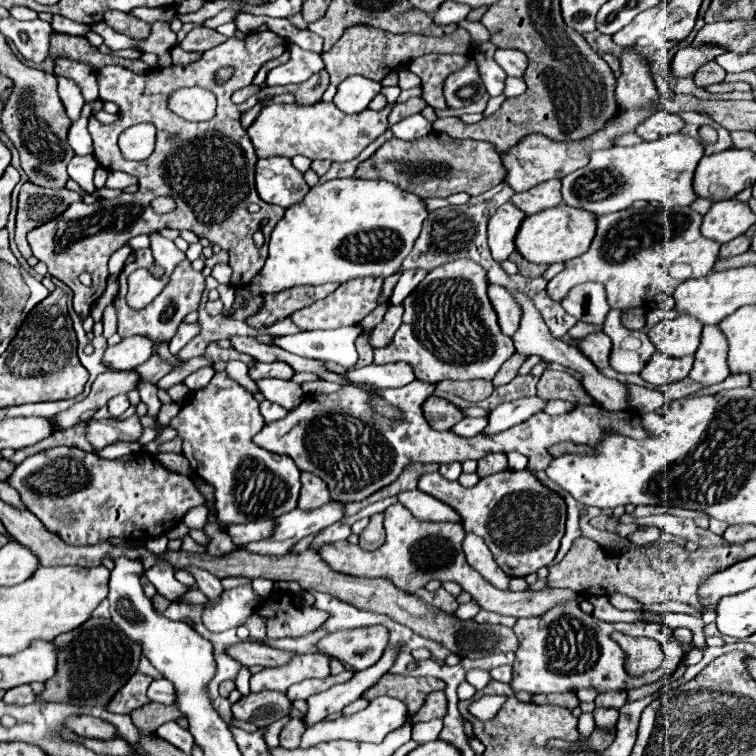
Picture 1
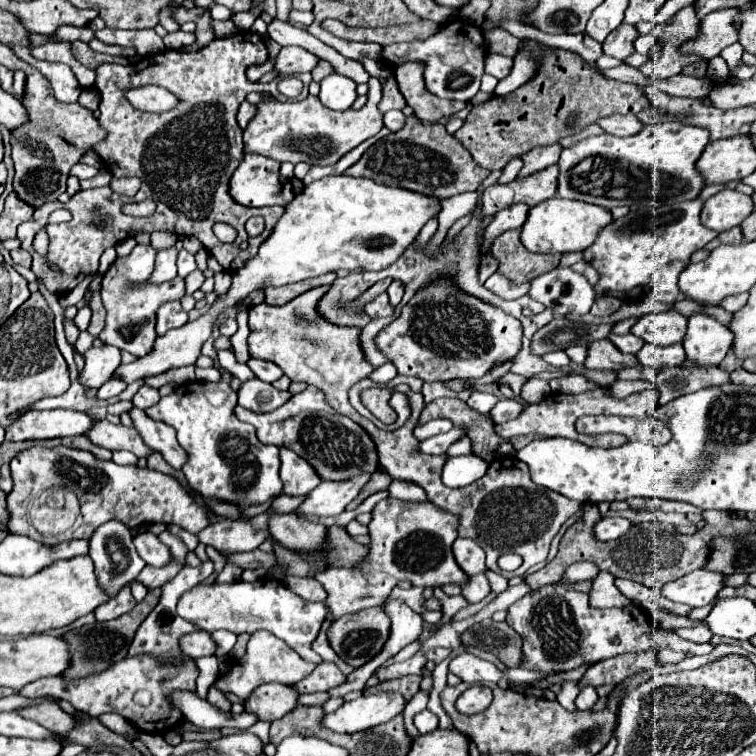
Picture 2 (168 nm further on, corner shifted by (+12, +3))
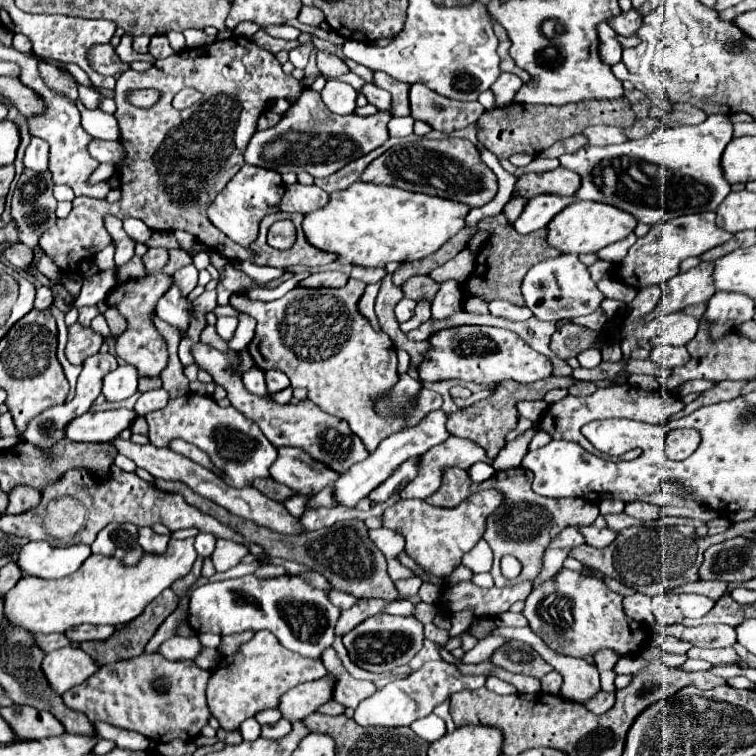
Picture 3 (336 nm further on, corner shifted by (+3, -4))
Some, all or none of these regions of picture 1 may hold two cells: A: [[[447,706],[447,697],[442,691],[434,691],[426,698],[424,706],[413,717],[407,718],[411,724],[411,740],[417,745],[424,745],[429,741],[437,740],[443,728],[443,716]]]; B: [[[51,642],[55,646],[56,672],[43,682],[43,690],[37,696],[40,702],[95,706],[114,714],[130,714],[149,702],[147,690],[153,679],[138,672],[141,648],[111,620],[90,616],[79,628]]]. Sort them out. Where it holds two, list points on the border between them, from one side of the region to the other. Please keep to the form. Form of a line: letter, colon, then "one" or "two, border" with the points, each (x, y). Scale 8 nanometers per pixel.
A: two, border (442, 719), (438, 717), (431, 718), (419, 721), (413, 726)
B: two, border (137, 672), (115, 693), (106, 707)

